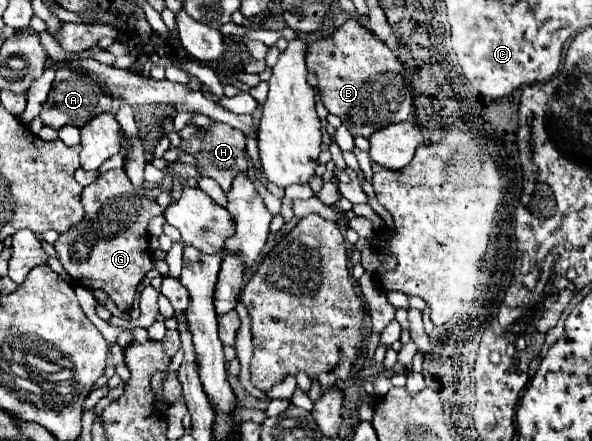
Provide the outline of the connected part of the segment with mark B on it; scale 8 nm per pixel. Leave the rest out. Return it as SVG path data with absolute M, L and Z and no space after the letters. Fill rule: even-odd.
M355 18L309 42L307 68L315 72L325 108L339 116L353 136L369 138L389 124L409 120L413 114L413 94L403 62Z

